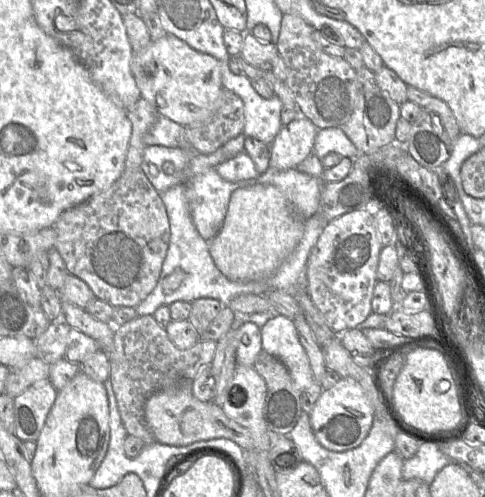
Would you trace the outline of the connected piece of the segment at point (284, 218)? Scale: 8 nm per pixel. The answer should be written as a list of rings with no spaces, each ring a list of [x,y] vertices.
[[[257,183],[238,188],[231,195],[220,231],[207,241],[209,253],[217,268],[230,280],[266,278],[277,270],[301,241],[305,222],[275,186]]]

